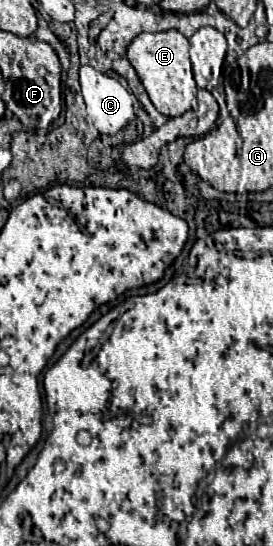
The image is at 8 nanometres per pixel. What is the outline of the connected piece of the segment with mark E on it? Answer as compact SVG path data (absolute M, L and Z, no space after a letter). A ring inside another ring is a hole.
M177 30L143 32L135 36L127 46L127 58L135 68L139 80L143 82L153 106L169 118L181 116L187 110L198 108L198 87L195 86L193 72L191 72L189 46L187 38Z

